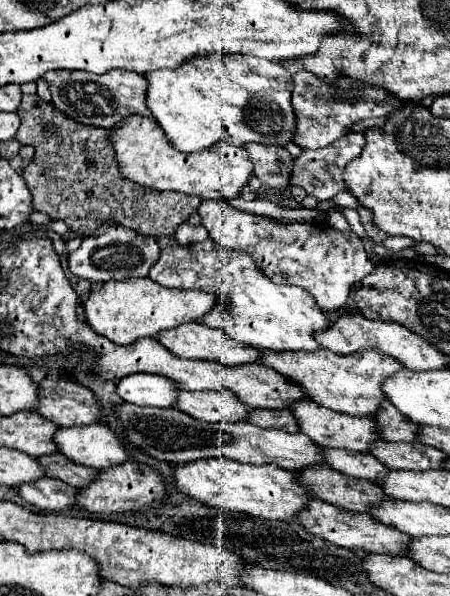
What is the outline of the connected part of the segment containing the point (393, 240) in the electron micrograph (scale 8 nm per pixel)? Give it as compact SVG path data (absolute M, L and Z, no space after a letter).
M386 237L380 245L386 247L388 251L400 251L400 249L406 249L406 247L412 247L412 239L404 239L404 237Z

